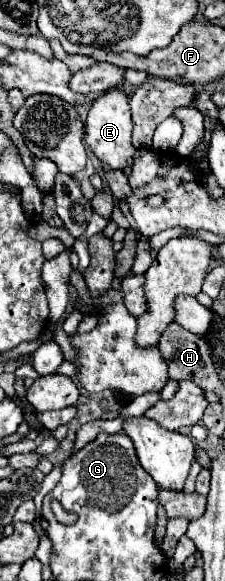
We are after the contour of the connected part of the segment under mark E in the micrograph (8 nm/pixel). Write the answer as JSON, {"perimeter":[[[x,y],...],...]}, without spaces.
{"perimeter":[[[110,90],[98,100],[92,102],[92,108],[86,118],[86,144],[94,152],[94,156],[100,160],[100,164],[106,164],[110,170],[122,170],[128,162],[132,162],[136,148],[130,140],[132,134],[132,120],[130,120],[130,104],[128,96],[122,90]]]}

